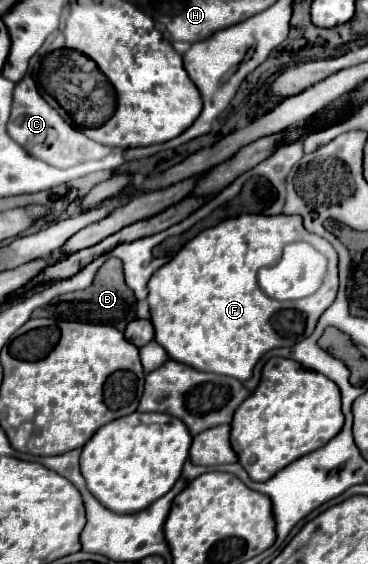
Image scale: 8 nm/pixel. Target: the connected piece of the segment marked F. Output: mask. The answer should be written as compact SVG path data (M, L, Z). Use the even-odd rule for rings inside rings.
M241 214L235 218L227 218L213 228L199 232L193 240L189 240L167 264L163 264L147 282L147 302L151 310L151 322L155 328L155 340L167 350L167 354L183 362L187 366L195 366L197 370L207 370L215 374L233 376L237 380L247 380L253 372L257 360L273 348L279 346L295 346L307 338L319 316L333 304L339 288L337 278L337 252L333 246L303 228L303 220L299 216L263 216L263 214ZM291 242L309 242L317 252L327 258L327 272L319 290L307 298L299 300L273 300L269 298L257 284L257 270L263 266L273 266L279 262L283 246Z

